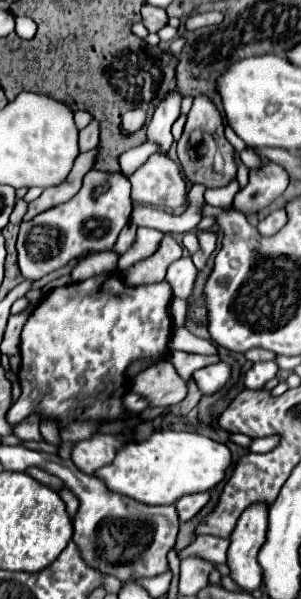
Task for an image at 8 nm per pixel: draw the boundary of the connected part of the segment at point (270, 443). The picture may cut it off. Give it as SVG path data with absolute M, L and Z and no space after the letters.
M272 436L272 438L254 438L254 440L250 442L250 446L248 446L248 452L254 452L254 454L258 454L258 452L268 452L268 450L272 450L276 444L278 444L278 438L276 438L276 436Z

